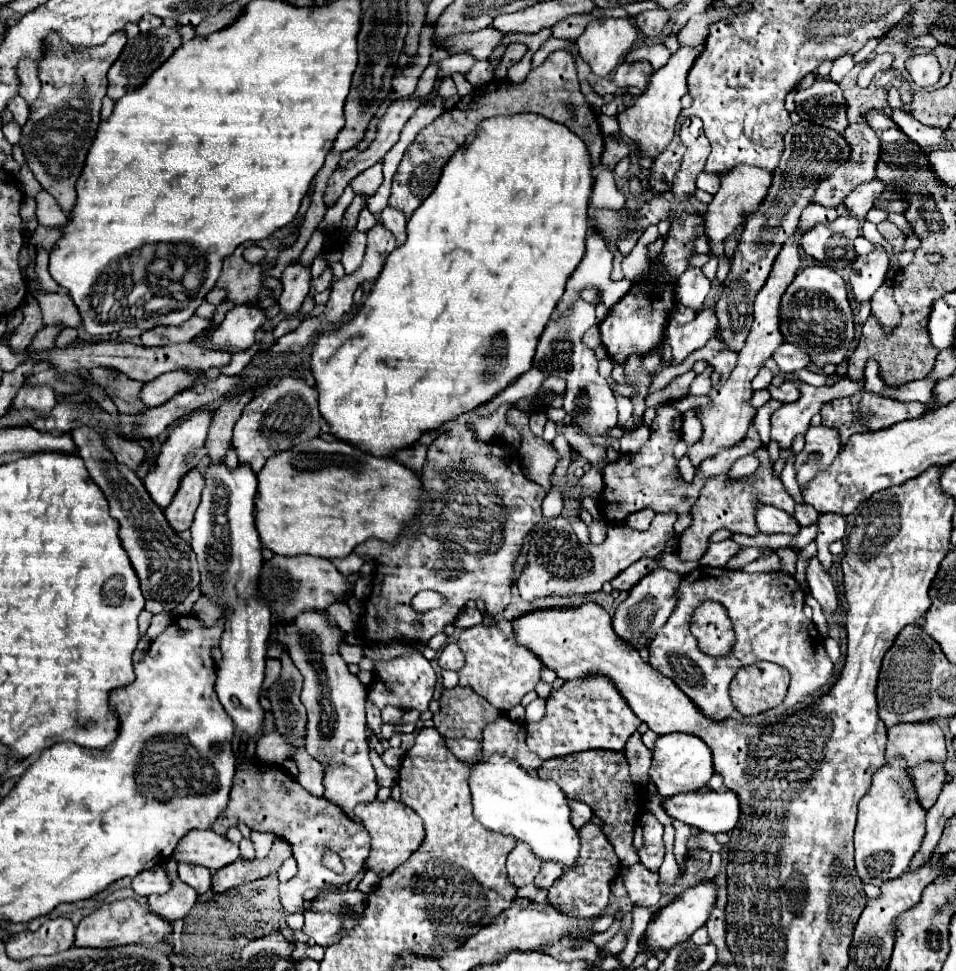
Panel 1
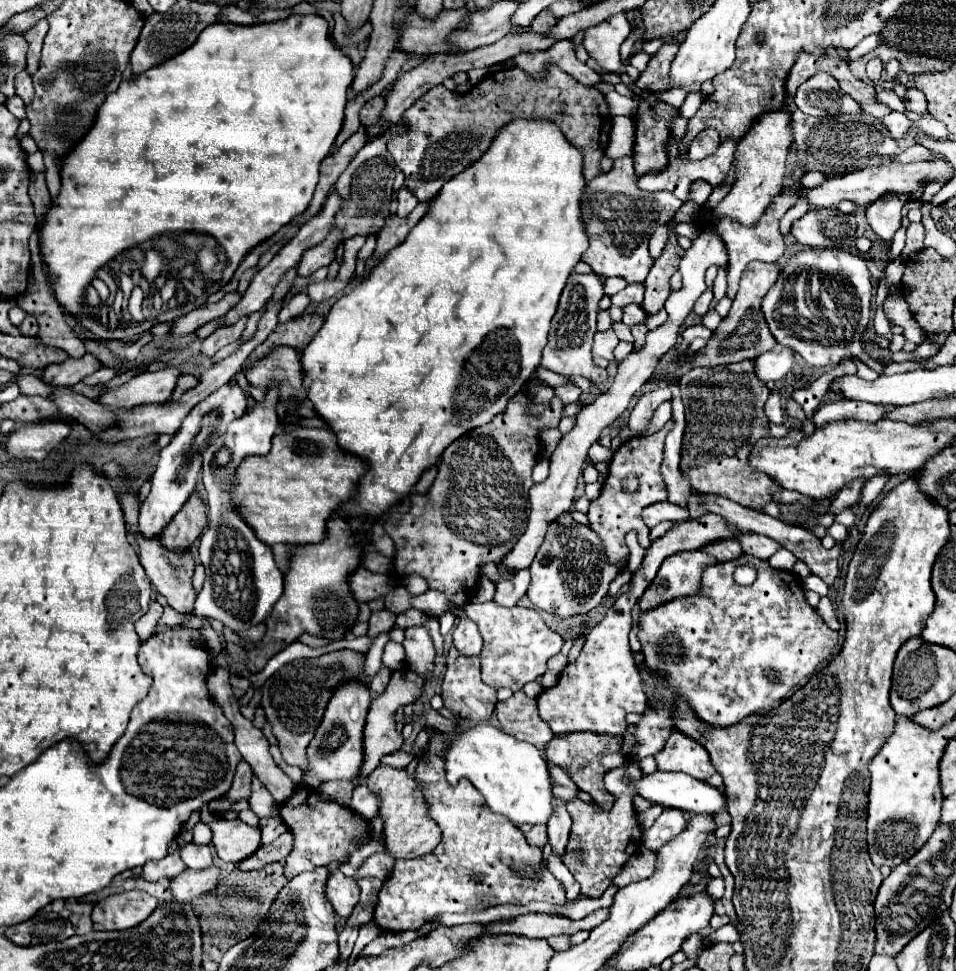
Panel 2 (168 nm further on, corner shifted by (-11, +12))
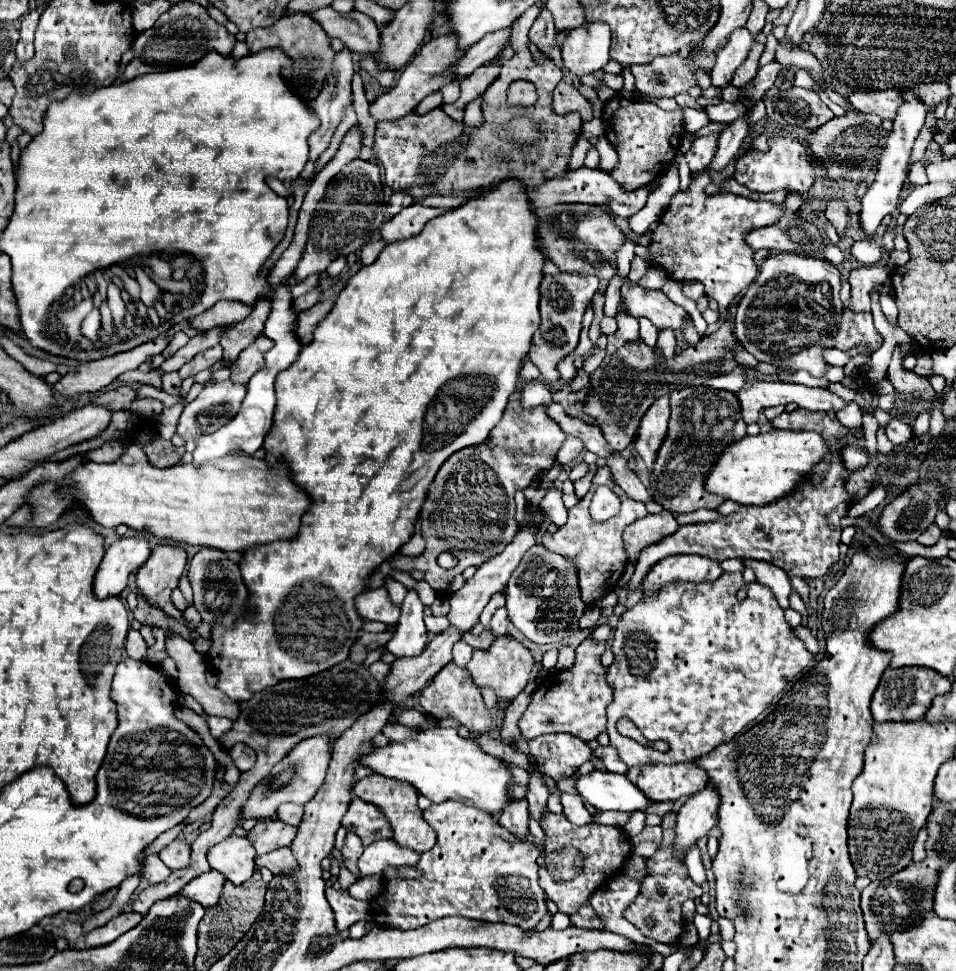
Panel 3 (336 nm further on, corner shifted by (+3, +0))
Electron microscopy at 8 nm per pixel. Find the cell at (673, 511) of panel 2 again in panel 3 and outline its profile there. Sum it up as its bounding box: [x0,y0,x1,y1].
[622,512,678,564]

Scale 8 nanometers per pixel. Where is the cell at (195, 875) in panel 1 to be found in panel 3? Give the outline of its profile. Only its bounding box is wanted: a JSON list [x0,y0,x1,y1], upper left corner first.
[160,838,190,870]

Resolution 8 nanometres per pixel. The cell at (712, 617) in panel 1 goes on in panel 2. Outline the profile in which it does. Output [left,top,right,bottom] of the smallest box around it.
[638,550,714,612]

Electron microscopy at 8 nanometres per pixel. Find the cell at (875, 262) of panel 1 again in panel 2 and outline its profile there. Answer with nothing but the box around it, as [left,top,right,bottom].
[866,196,908,242]

